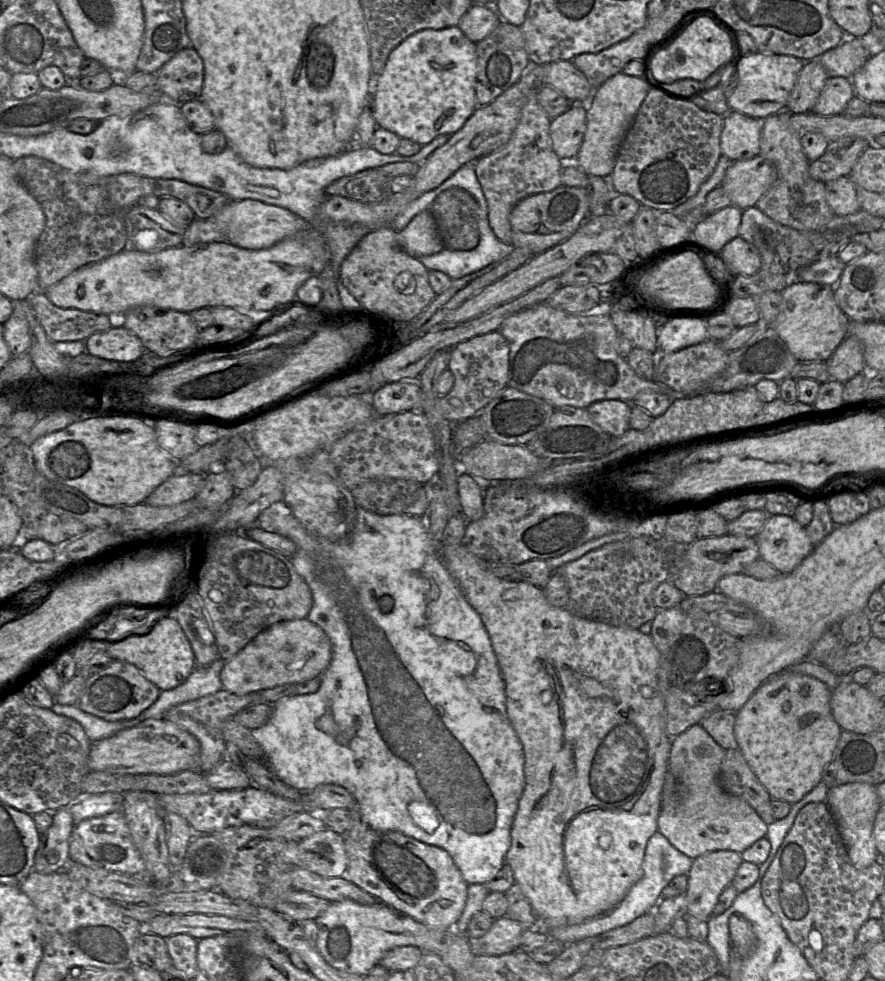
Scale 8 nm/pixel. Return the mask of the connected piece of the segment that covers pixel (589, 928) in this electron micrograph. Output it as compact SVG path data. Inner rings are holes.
M656 831L647 841L643 858L643 877L627 892L624 899L611 911L579 924L545 929L553 938L565 944L575 944L586 938L624 926L639 916L654 911L662 898L662 890L677 875L687 875L693 859L676 849L661 832Z

